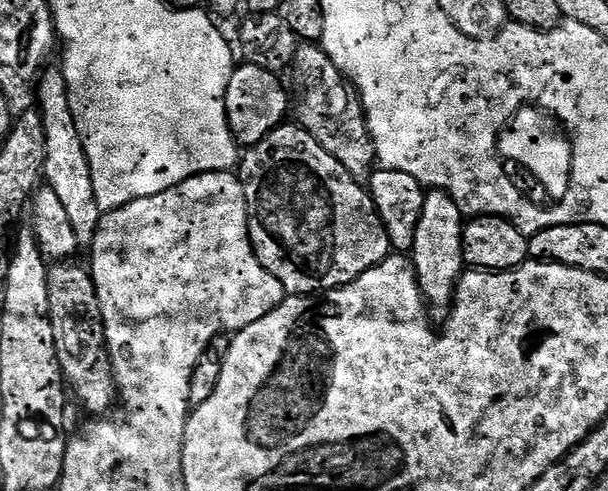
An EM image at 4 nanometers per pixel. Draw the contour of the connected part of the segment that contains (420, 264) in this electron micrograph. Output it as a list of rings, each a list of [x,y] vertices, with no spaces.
[[[427,190],[424,213],[416,225],[416,241],[412,252],[414,271],[418,274],[418,287],[422,298],[435,312],[449,312],[454,302],[454,288],[464,274],[462,258],[462,229],[464,216],[447,191]]]

